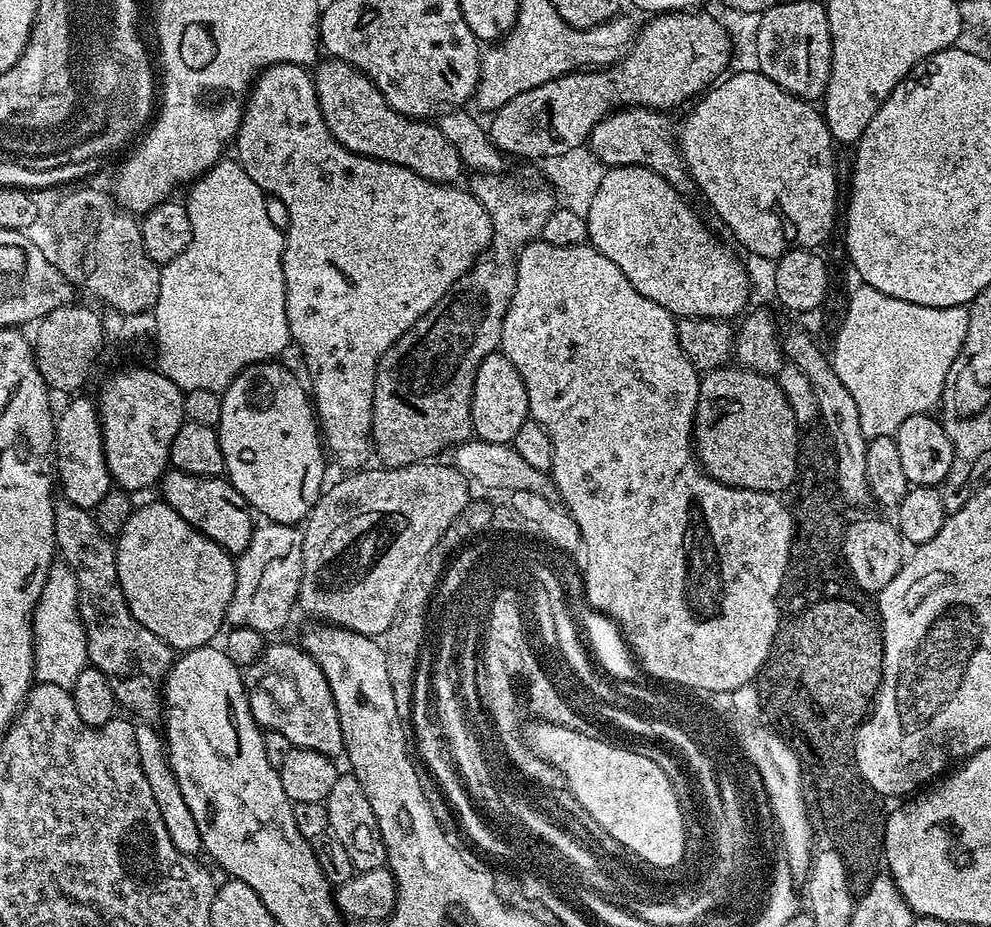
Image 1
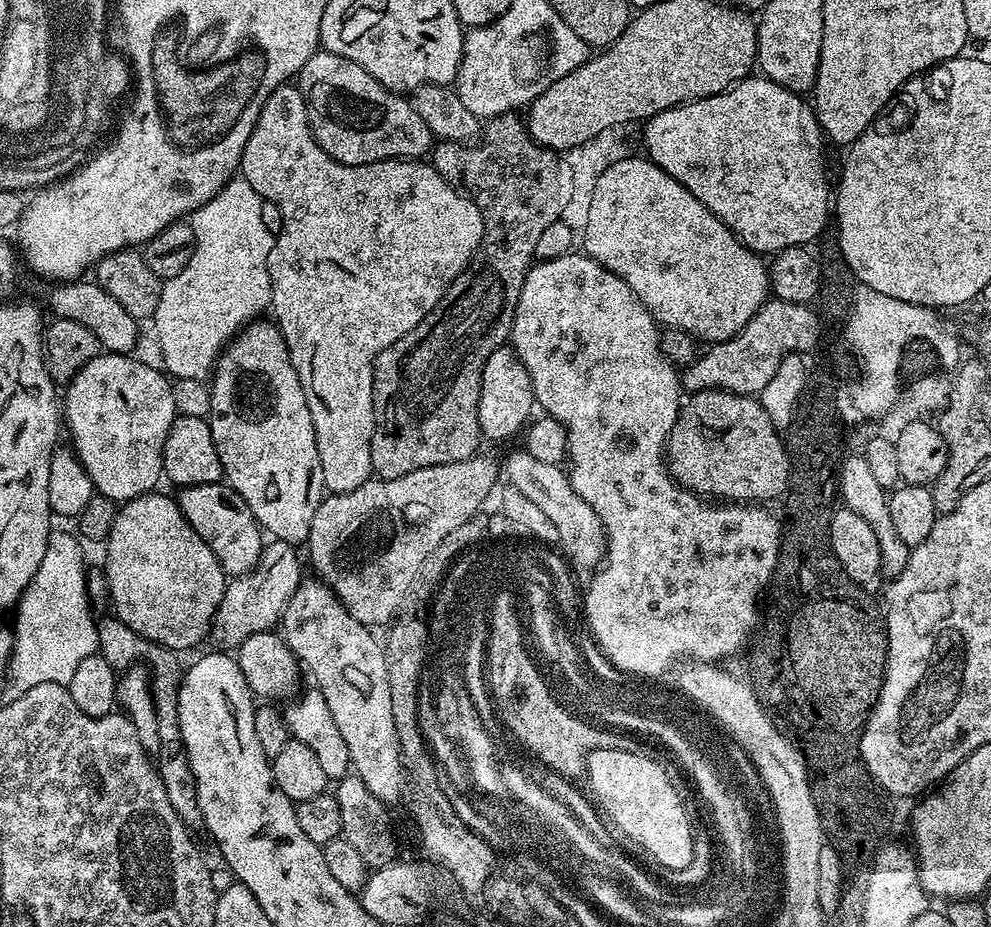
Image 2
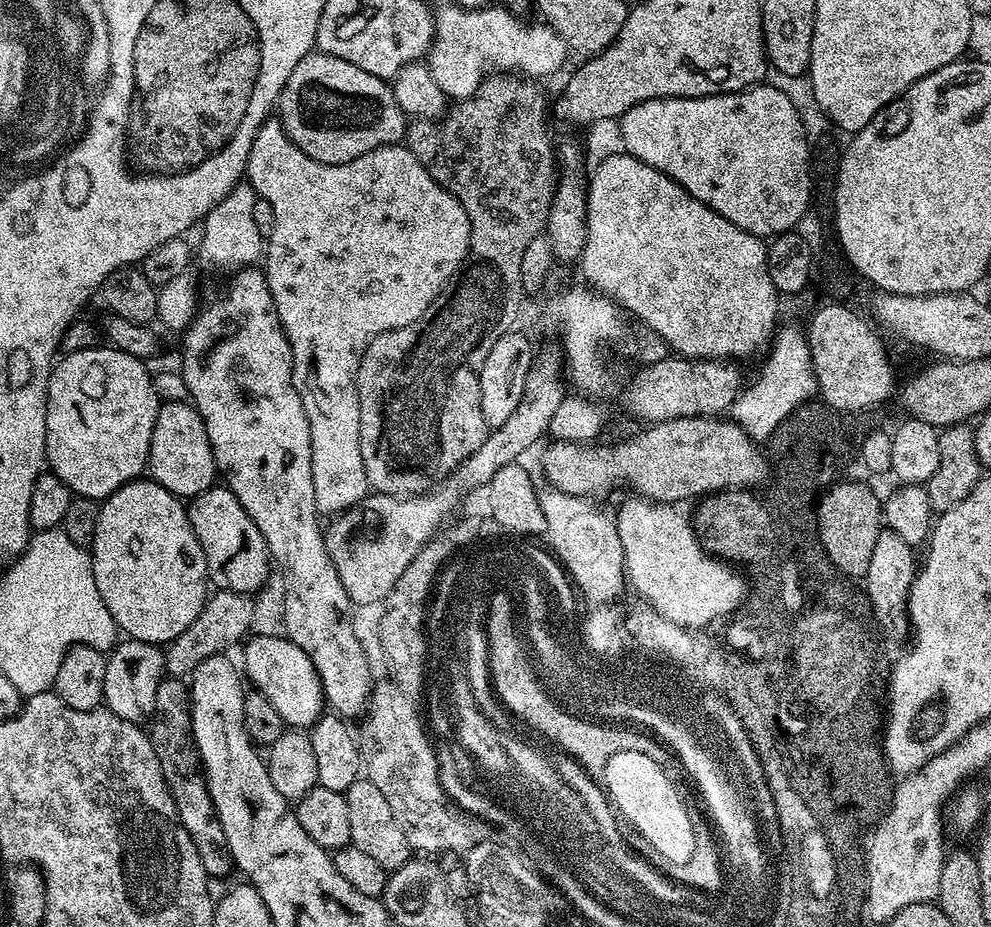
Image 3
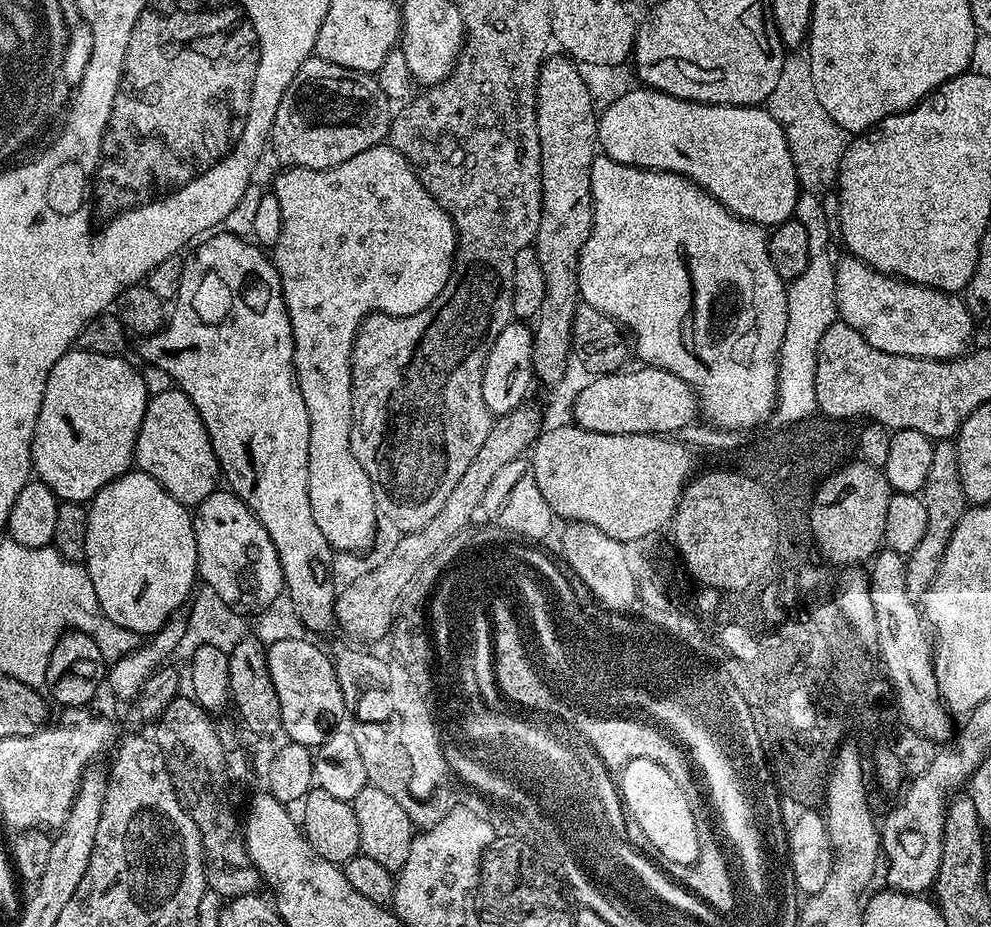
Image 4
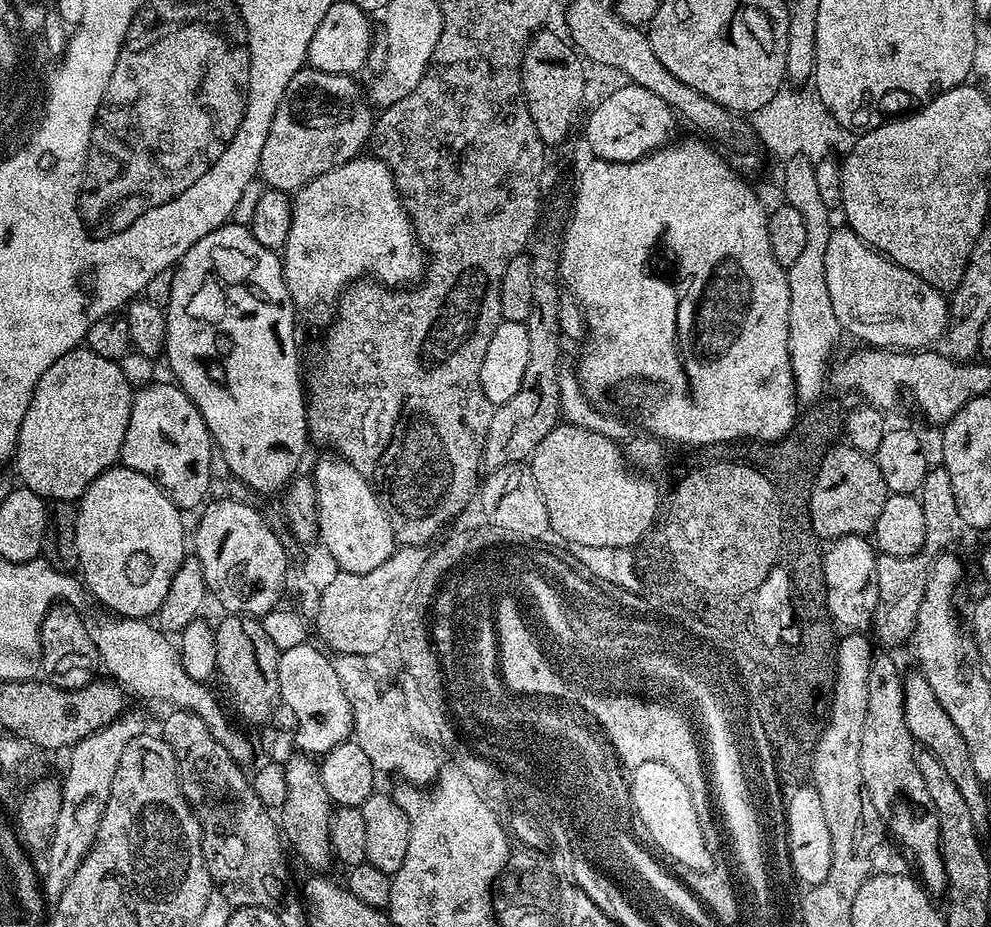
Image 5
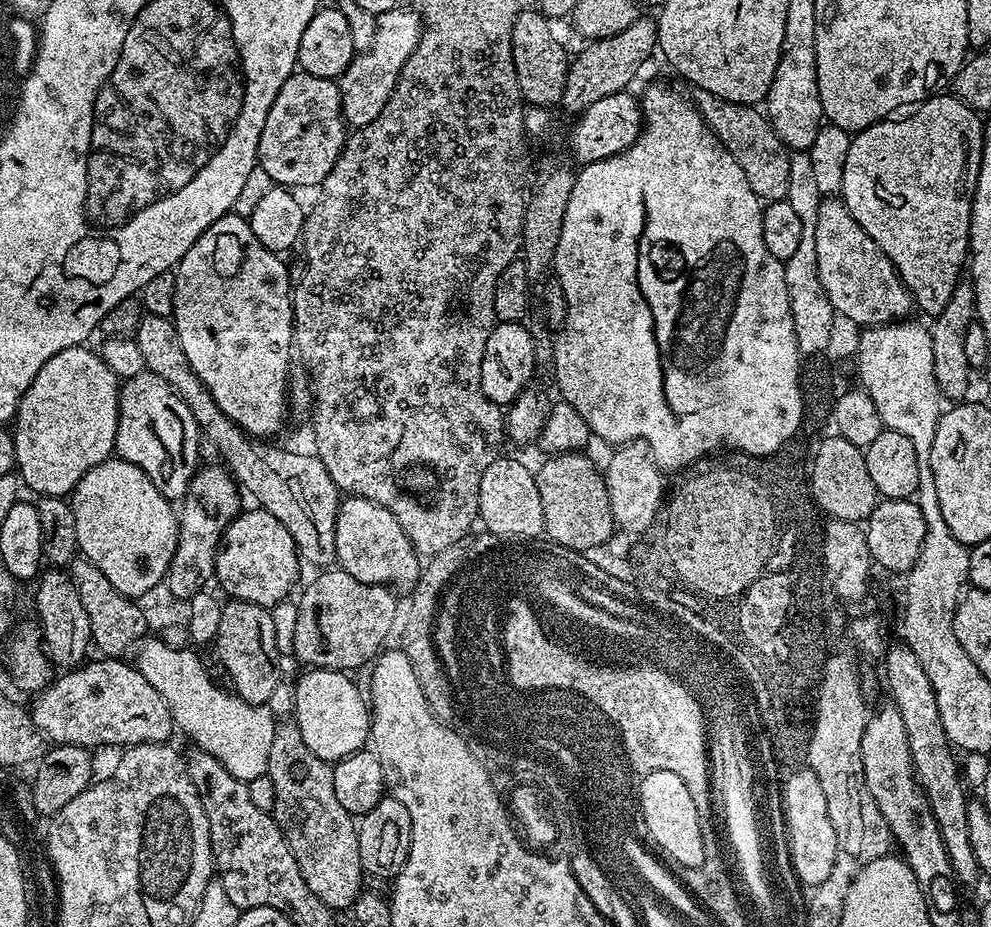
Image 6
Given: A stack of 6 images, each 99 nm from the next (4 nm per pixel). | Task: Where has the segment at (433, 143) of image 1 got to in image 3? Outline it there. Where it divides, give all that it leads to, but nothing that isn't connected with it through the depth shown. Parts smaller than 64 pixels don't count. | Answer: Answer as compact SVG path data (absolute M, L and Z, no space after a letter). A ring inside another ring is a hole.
M319 50L309 52L306 58L302 58L302 62L298 62L298 66L294 66L294 74L290 74L286 86L280 92L278 119L284 126L284 133L294 142L294 146L298 146L298 150L302 150L302 154L306 154L318 162L326 162L327 164L350 162L354 158L358 158L370 150L378 150L387 144L401 143L406 136L406 117L404 111L398 106L398 102L394 98L391 87L389 87L385 81L380 80L374 74L366 74L366 70L358 70L358 66L354 66L354 62L342 62L342 58L334 58L330 54L326 54Z

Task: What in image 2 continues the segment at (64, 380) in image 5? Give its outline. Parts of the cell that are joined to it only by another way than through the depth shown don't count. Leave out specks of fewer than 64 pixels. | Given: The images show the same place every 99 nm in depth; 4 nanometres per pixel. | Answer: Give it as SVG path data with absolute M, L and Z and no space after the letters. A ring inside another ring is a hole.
M101 354L96 356L90 362L86 362L86 366L82 366L78 370L78 374L68 381L62 392L62 420L66 425L66 432L72 435L70 447L76 454L76 459L82 462L82 466L86 470L86 474L90 478L93 489L99 495L115 502L123 502L133 500L139 496L144 496L147 492L153 491L157 487L156 484L162 480L164 476L164 447L166 446L166 438L168 431L172 429L178 415L174 406L174 394L172 393L172 380L159 367L151 368L148 364L143 364L140 360L135 360L132 354Z

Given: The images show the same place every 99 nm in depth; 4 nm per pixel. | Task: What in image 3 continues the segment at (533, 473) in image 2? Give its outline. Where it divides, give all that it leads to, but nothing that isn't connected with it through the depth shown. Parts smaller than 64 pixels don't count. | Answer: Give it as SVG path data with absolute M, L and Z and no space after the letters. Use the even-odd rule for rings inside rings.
M551 486L539 489L538 500L548 527L547 547L552 556L563 565L579 595L584 595L592 606L608 606L616 602L612 600L618 599L620 591L626 588L626 577L624 557L617 552L622 546L622 538L618 538L615 519L609 513L607 516L596 505L599 503L593 502L589 497L566 494ZM592 548L600 549L592 556Z

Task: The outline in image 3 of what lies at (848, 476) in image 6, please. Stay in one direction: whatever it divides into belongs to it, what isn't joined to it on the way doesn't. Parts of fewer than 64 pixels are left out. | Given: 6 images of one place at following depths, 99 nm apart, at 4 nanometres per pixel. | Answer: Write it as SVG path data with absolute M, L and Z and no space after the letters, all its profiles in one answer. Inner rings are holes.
M856 480L837 482L819 497L816 509L816 532L830 562L845 578L862 578L870 570L870 554L882 527L882 500Z

